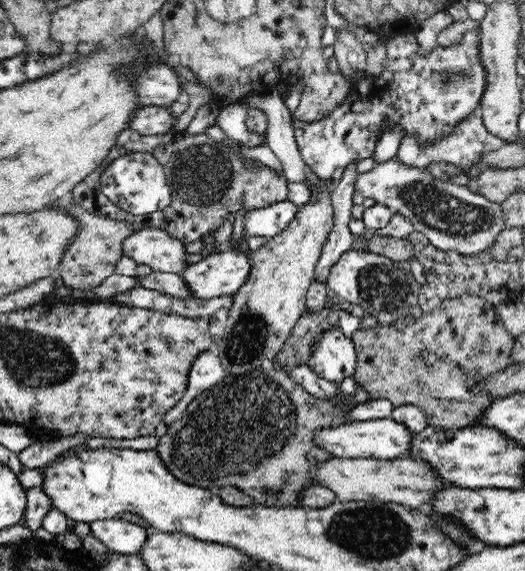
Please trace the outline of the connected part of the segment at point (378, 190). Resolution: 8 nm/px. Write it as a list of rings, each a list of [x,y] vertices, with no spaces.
[[[395,154],[392,158],[378,162],[376,166],[357,176],[355,190],[363,198],[372,198],[376,203],[386,205],[394,213],[405,216],[414,225],[415,231],[420,232],[435,248],[442,252],[456,252],[464,258],[474,258],[474,255],[492,252],[498,242],[498,234],[507,228],[505,214],[501,203],[492,202],[489,198],[470,190],[468,186],[461,186],[436,178],[428,169],[410,166],[400,162]]]

